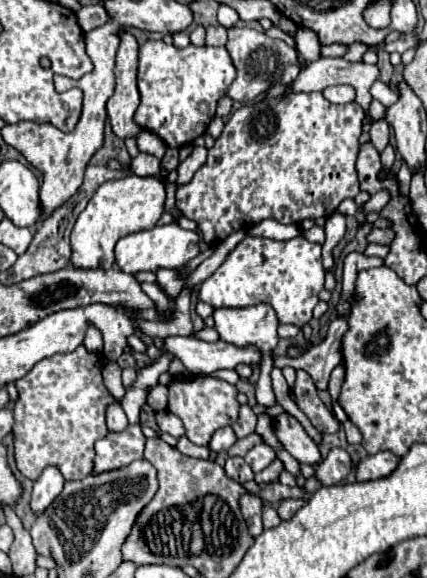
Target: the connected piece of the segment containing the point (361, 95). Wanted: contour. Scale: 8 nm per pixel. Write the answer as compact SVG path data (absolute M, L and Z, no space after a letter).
M322 57L320 61L314 61L308 65L308 69L304 69L298 79L294 81L294 87L292 91L304 91L304 93L310 93L310 91L322 91L330 85L340 85L340 83L346 83L346 85L352 85L356 89L356 103L366 111L366 117L370 119L368 115L368 105L372 101L372 95L370 95L370 85L380 77L380 71L378 71L378 65L368 65L368 63L350 63L346 59L332 59L332 57Z

